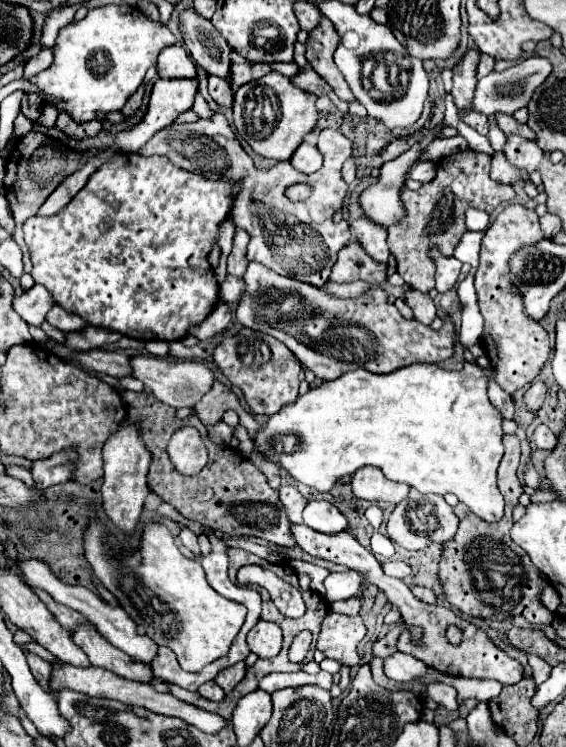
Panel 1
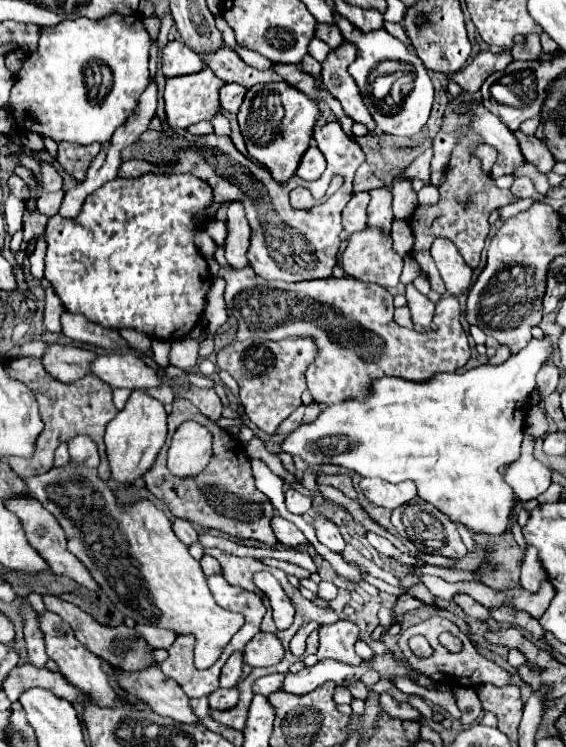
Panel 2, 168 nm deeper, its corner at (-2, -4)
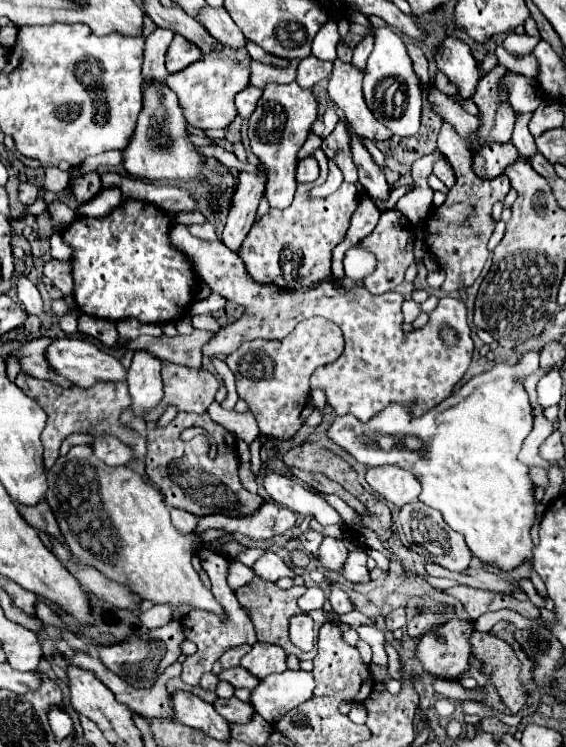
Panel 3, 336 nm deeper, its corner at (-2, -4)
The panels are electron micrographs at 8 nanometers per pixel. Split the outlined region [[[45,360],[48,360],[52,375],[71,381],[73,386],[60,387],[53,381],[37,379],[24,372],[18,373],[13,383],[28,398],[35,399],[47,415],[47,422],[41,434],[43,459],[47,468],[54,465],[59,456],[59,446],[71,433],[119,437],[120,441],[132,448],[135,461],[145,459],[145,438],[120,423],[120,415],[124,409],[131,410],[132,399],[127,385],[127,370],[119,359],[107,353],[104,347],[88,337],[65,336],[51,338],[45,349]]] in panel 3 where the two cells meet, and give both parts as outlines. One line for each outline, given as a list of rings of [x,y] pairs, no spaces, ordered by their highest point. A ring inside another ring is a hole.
[[[84,336],[52,337],[45,349],[45,360],[48,360],[52,375],[60,376],[81,388],[93,387],[105,381],[127,380],[127,370],[122,366],[120,360],[107,353],[98,342]]]
[[[24,372],[18,373],[14,380],[28,398],[35,399],[38,405],[44,409],[47,415],[47,422],[41,434],[41,441],[44,447],[43,459],[47,468],[51,468],[58,458],[59,446],[71,433],[85,433],[93,436],[113,435],[119,437],[120,441],[126,443],[135,453],[135,461],[142,461],[144,458],[145,438],[137,431],[127,428],[120,423],[120,415],[124,409],[130,409],[132,399],[130,396],[127,380],[105,381],[89,388],[73,385],[68,388],[60,387],[53,381],[37,379]]]

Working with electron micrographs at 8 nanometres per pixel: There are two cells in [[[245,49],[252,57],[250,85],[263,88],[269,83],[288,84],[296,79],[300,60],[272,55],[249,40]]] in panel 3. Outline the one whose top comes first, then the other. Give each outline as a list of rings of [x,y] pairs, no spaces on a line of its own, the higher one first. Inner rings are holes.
[[[247,40],[245,49],[248,50],[252,60],[256,62],[273,65],[273,67],[279,68],[286,68],[287,65],[289,65],[289,60],[267,53],[267,51],[264,51],[260,45],[253,43],[252,41]]]
[[[252,60],[250,85],[263,88],[269,83],[288,84],[297,77],[297,69],[300,60],[289,60],[286,68],[273,67]]]

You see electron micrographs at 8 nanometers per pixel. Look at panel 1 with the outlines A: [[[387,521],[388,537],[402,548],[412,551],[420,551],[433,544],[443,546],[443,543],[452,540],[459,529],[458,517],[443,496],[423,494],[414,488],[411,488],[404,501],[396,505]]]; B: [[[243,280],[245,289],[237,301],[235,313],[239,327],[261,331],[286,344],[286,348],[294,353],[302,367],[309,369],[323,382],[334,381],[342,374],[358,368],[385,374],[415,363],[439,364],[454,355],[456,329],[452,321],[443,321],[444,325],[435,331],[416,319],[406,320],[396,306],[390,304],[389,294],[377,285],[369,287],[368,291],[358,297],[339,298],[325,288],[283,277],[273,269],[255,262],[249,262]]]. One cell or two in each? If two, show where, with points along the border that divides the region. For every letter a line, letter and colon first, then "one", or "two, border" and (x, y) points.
A: one
B: one

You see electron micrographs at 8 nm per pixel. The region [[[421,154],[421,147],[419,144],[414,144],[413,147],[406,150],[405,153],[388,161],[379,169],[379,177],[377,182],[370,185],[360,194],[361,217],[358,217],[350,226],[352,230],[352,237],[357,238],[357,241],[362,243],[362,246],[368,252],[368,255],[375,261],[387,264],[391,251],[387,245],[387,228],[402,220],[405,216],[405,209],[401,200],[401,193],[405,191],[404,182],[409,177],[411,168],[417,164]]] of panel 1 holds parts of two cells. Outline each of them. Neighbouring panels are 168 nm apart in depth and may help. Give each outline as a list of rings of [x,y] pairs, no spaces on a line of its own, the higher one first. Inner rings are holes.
[[[414,144],[405,153],[379,168],[377,182],[367,187],[359,197],[361,211],[371,221],[390,228],[404,218],[401,193],[406,190],[404,182],[409,177],[411,168],[417,164],[420,154],[420,145]]]
[[[362,214],[351,225],[352,237],[362,243],[368,255],[375,261],[387,264],[391,251],[387,245],[387,228],[371,221],[366,214]]]

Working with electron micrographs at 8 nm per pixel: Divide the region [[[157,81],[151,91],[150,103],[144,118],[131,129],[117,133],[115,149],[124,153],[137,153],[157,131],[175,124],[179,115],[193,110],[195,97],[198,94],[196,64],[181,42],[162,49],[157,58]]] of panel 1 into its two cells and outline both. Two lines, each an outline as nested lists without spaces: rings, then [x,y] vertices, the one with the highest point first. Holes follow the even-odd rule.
[[[181,42],[162,49],[157,58],[157,77],[159,78],[194,78],[196,64]]]
[[[159,78],[154,84],[151,91],[150,103],[144,118],[136,126],[131,129],[123,130],[117,133],[115,149],[124,153],[137,153],[147,141],[150,140],[157,131],[175,124],[179,115],[183,115],[186,111],[193,110],[195,97],[198,94],[198,79],[194,78]]]

